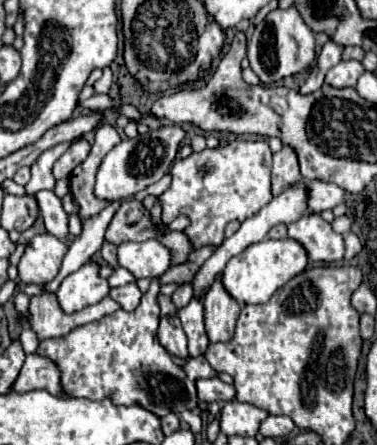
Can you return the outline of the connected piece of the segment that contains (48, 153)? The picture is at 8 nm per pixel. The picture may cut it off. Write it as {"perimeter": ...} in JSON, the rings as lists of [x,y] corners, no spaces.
{"perimeter":[[[63,142],[63,144],[57,144],[49,150],[45,150],[37,162],[31,166],[31,180],[29,184],[25,186],[25,190],[29,194],[37,194],[37,190],[53,190],[55,188],[55,178],[51,174],[51,168],[49,168],[49,160],[57,160],[73,142]]]}

